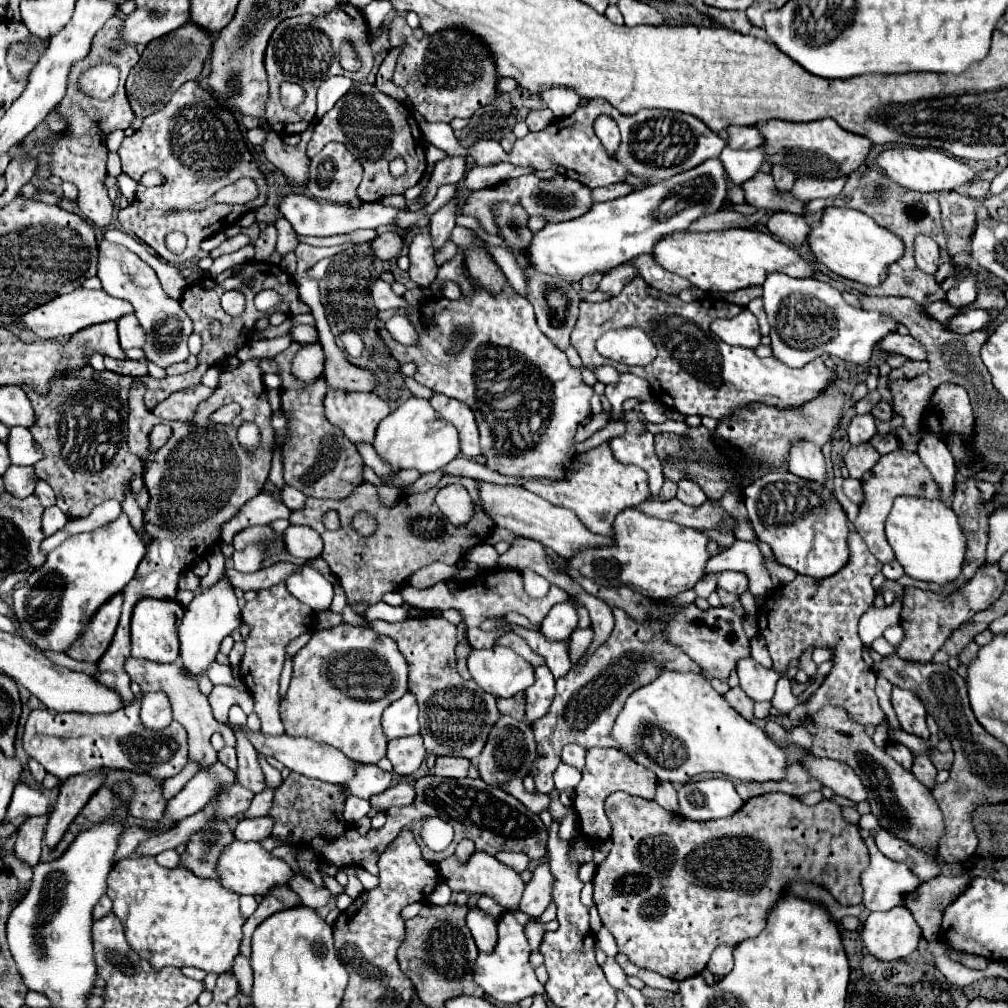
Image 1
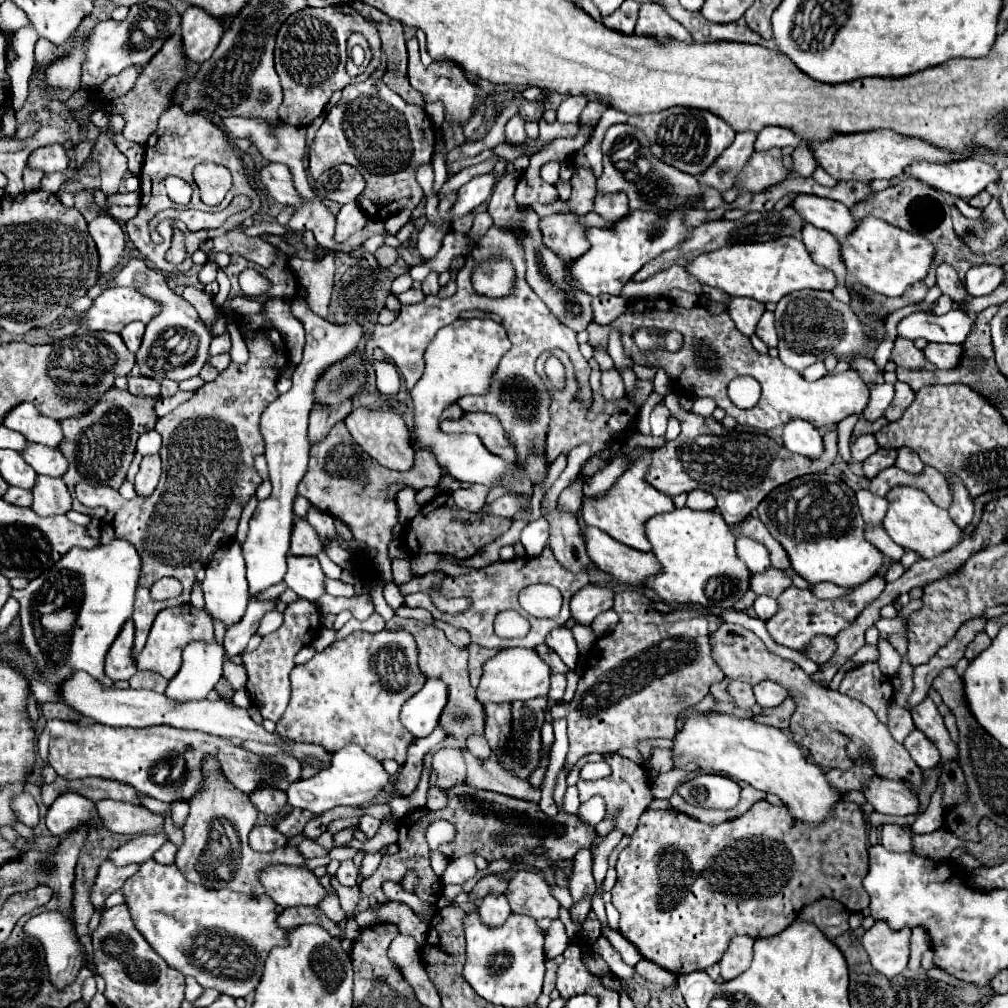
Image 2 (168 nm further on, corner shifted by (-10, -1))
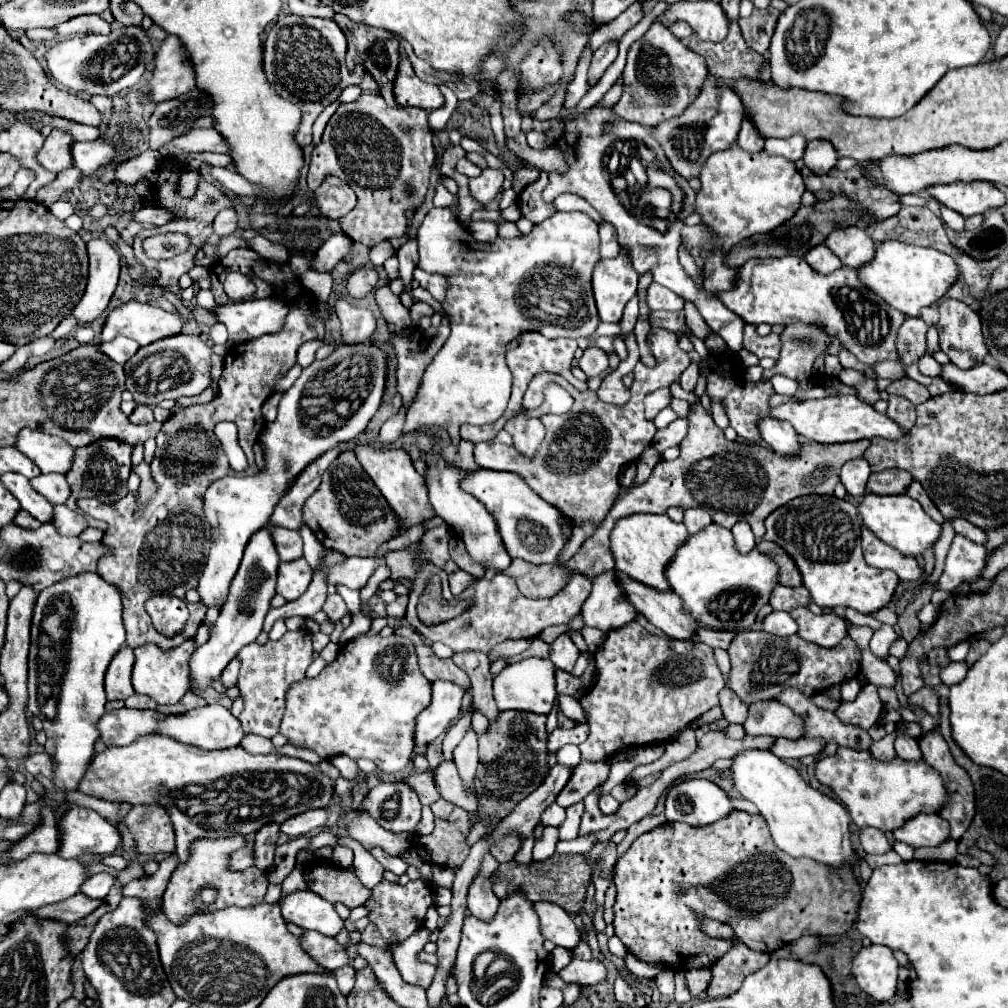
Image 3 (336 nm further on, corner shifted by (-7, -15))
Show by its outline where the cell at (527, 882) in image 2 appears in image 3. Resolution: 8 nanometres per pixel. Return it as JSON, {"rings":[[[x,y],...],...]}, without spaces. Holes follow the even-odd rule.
{"rings":[[[536,902],[534,906],[540,916],[542,936],[546,940],[552,940],[556,946],[562,946],[566,950],[574,950],[580,944],[582,940],[580,928],[560,906],[552,902]]]}

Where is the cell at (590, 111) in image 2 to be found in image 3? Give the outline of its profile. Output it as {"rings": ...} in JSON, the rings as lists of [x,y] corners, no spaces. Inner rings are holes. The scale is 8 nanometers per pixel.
{"rings":[[[654,22],[650,30],[628,50],[626,68],[622,74],[624,92],[612,110],[616,116],[622,116],[630,122],[640,122],[646,126],[660,124],[680,116],[680,112],[684,112],[688,104],[696,100],[706,76],[708,66],[704,58],[686,48],[664,24]]]}

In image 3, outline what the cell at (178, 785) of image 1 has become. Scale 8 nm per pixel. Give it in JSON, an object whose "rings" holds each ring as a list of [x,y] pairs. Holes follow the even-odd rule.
{"rings":[[[170,854],[168,858],[164,858],[160,862],[160,868],[142,878],[142,880],[132,880],[130,884],[124,886],[124,896],[134,896],[146,902],[146,906],[150,906],[154,912],[160,908],[162,904],[162,894],[166,890],[166,884],[170,880],[170,874],[176,868],[176,854]]]}

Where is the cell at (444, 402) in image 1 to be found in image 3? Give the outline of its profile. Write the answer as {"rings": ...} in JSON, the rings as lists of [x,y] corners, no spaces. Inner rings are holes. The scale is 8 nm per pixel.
{"rings":[[[652,328],[648,332],[648,348],[652,356],[656,358],[656,366],[644,366],[642,362],[634,368],[634,382],[630,386],[630,400],[620,408],[614,404],[602,402],[596,392],[586,390],[578,392],[570,382],[556,374],[542,372],[532,382],[523,398],[523,406],[527,409],[538,408],[544,398],[544,388],[550,382],[556,382],[564,386],[564,390],[574,398],[574,406],[570,412],[554,416],[546,414],[542,416],[542,424],[546,428],[546,438],[542,440],[540,448],[536,450],[536,456],[528,460],[520,452],[516,452],[512,444],[512,436],[506,430],[500,430],[494,442],[480,442],[474,448],[476,464],[484,470],[500,470],[500,472],[516,472],[520,474],[546,502],[554,504],[574,526],[582,524],[602,524],[606,514],[610,512],[618,492],[618,470],[624,464],[634,462],[646,446],[652,444],[652,438],[656,434],[656,424],[652,420],[646,420],[644,416],[644,396],[658,390],[668,388],[668,382],[674,382],[684,368],[690,364],[688,354],[684,354],[676,344],[676,334],[664,330],[664,328]]]}

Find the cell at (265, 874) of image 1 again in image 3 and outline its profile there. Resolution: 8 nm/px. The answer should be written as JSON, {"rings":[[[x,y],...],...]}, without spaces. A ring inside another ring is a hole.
{"rings":[[[310,890],[292,892],[282,898],[280,910],[286,922],[292,922],[302,930],[314,930],[322,932],[324,936],[336,936],[344,928],[344,920],[336,914],[334,906]]]}

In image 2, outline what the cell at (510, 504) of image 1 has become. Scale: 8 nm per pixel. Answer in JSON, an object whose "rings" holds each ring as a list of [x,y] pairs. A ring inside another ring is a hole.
{"rings":[[[585,526],[583,532],[587,556],[607,574],[615,576],[617,580],[641,586],[649,576],[659,572],[659,564],[655,554],[631,550],[615,538],[609,538],[605,532],[593,526]]]}

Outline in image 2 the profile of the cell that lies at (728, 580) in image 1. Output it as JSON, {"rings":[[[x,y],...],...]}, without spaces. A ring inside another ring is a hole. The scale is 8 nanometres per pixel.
{"rings":[[[769,568],[763,574],[751,576],[751,590],[755,594],[767,594],[771,598],[777,598],[789,586],[791,586],[791,580],[781,570],[775,570],[775,568]]]}

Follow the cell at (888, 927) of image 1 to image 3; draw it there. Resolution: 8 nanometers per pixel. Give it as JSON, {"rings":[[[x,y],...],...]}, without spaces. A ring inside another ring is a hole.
{"rings":[[[866,946],[852,960],[852,976],[858,986],[878,1002],[886,1002],[896,994],[898,962],[886,946]]]}

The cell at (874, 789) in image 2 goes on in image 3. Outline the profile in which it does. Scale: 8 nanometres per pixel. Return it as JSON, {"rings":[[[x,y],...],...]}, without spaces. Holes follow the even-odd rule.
{"rings":[[[920,814],[908,820],[902,828],[894,830],[894,838],[912,848],[940,846],[950,838],[950,828],[948,828],[948,822],[938,814],[932,814],[932,816]]]}

